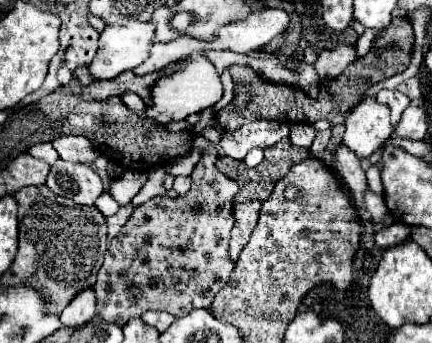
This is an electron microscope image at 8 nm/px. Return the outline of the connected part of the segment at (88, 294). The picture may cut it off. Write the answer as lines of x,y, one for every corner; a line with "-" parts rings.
94,287
82,289
82,293
76,293
70,305
60,313
62,325
84,325
90,317
96,313
96,293

